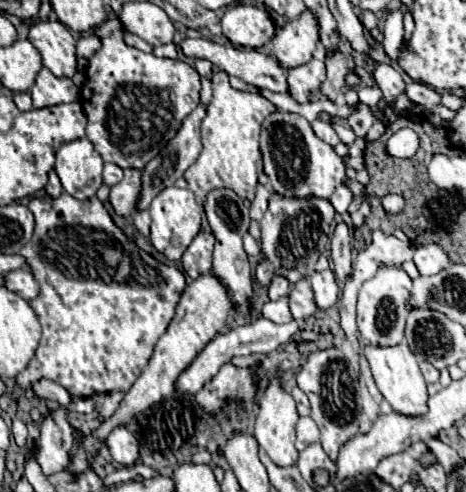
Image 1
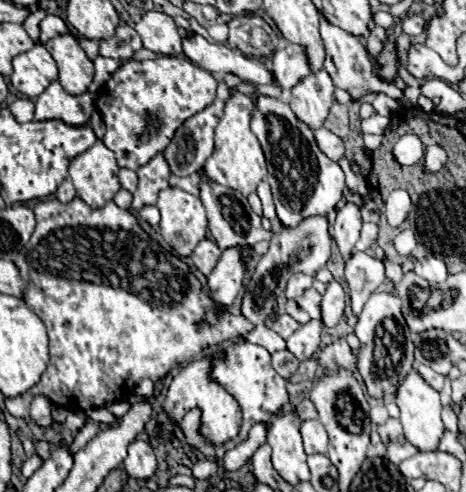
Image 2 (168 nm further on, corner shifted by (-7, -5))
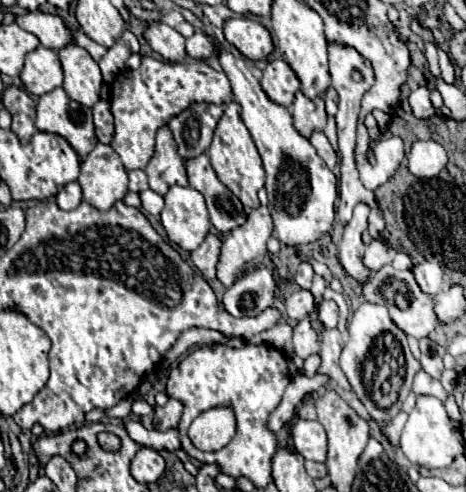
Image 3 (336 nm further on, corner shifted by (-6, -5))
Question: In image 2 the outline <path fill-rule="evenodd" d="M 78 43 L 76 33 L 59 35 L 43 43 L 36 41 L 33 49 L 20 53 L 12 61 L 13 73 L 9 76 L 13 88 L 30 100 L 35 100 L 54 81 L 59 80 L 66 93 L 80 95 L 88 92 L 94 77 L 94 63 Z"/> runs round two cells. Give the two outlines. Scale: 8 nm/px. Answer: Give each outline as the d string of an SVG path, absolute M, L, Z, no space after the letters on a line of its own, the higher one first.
M76 33L59 35L44 43L58 66L59 83L66 93L88 92L94 77L94 63L78 43Z
M36 41L33 49L14 57L12 66L13 73L12 76L9 76L9 80L11 80L13 88L17 90L18 94L23 94L23 97L27 97L33 101L39 97L52 82L59 80L56 61L54 61L52 55L46 50L45 44L41 41Z

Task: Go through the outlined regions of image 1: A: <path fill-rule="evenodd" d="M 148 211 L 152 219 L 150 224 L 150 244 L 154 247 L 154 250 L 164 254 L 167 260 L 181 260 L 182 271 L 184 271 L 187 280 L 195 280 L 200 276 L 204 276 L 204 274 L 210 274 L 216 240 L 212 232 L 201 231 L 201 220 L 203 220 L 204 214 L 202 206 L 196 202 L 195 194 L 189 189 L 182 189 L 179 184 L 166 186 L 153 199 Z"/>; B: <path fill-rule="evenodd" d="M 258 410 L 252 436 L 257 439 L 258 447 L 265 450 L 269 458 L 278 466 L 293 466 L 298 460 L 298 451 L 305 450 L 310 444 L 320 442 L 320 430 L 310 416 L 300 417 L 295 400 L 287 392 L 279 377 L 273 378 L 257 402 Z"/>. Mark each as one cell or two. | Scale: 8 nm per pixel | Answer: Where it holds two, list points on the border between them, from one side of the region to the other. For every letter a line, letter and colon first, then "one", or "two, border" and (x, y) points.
A: two, border (200, 230), (182, 253), (181, 259)
B: two, border (299, 416), (295, 425), (295, 441), (293, 444), (298, 450)

